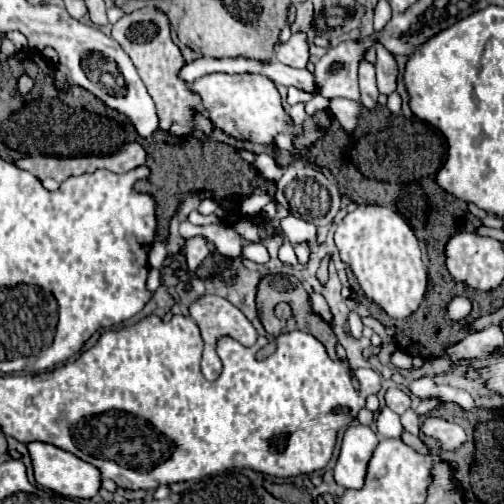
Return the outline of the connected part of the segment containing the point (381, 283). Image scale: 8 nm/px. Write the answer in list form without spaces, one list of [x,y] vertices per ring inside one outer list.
[[[366,204],[358,206],[338,224],[334,242],[340,258],[352,266],[360,288],[374,304],[384,308],[392,318],[406,318],[416,312],[426,294],[428,272],[414,230],[394,210]]]

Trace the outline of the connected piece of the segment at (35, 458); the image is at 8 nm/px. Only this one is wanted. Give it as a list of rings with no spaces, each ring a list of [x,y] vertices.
[[[30,442],[30,444],[26,444],[26,448],[28,448],[30,460],[32,460],[34,478],[40,486],[50,488],[50,490],[64,494],[64,496],[72,496],[72,498],[92,498],[98,494],[102,478],[100,478],[100,472],[92,464],[80,460],[72,452],[66,452],[54,444]]]

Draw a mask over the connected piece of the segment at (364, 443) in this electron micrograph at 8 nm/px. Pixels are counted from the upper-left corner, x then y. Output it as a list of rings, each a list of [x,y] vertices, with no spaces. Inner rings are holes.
[[[348,426],[342,438],[340,456],[334,466],[334,478],[342,488],[362,488],[366,464],[378,444],[378,436],[370,426]]]

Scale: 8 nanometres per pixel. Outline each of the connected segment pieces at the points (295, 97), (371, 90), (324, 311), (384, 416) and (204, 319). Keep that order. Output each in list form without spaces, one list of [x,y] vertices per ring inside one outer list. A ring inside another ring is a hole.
[[[290,86],[288,87],[286,104],[288,104],[288,106],[294,106],[294,104],[298,104],[298,102],[306,104],[306,102],[310,102],[313,96],[311,93],[306,93],[294,86]]]
[[[362,58],[362,64],[358,66],[358,80],[360,80],[360,102],[366,108],[374,108],[378,100],[378,90],[376,90],[376,78],[374,78],[374,64]]]
[[[315,292],[311,293],[309,295],[309,301],[311,303],[312,309],[314,309],[314,313],[323,317],[323,319],[328,323],[333,322],[333,314],[325,298],[321,294]]]
[[[380,408],[380,412],[376,414],[376,426],[382,438],[398,438],[402,434],[400,416],[390,408]]]
[[[202,296],[190,304],[190,316],[198,324],[204,342],[214,342],[220,336],[228,334],[242,346],[252,346],[258,338],[248,318],[226,298]]]

